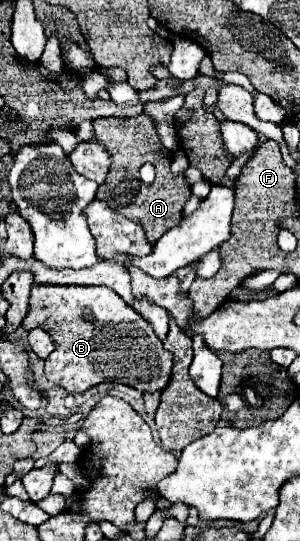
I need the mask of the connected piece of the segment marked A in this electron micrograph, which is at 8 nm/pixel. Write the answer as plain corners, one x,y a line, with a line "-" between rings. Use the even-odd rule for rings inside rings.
134,116
134,118
96,118
94,126
94,140
104,144
110,152
112,166
104,184
98,188
96,198
104,200
114,212
126,216
128,220
140,224
146,232
148,244
154,244
162,234
170,228
180,224
182,220
182,204
190,194
190,188
184,184
184,176
170,174
170,158
168,152
154,130
154,124
148,116
-
144,162
152,162
156,166
156,180
146,186
138,178
138,170

